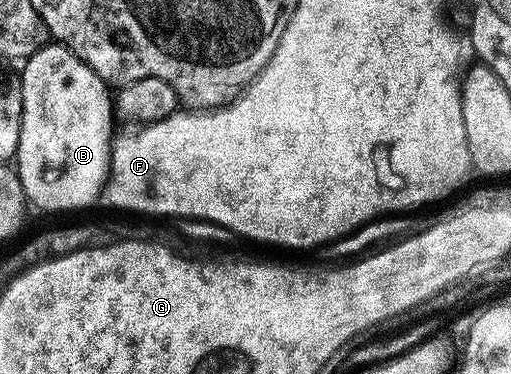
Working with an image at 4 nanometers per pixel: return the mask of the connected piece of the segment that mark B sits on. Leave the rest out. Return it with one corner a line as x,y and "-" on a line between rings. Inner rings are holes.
49,42
50,44
38,46
28,59
21,66
22,76
20,75
20,83
22,86
22,121
20,122
20,142
18,143
18,155
16,157
16,171
19,180
22,183
23,194
25,199
35,204
38,208
43,208
46,212
74,212
77,208
86,208
89,204
94,204
98,200
98,195
103,195
104,189
108,184
110,175
110,146
112,143
112,133
115,131
116,125
115,111
112,109
112,92
108,87
107,81
102,80
96,74
96,70
92,70
85,64
71,48
57,42

